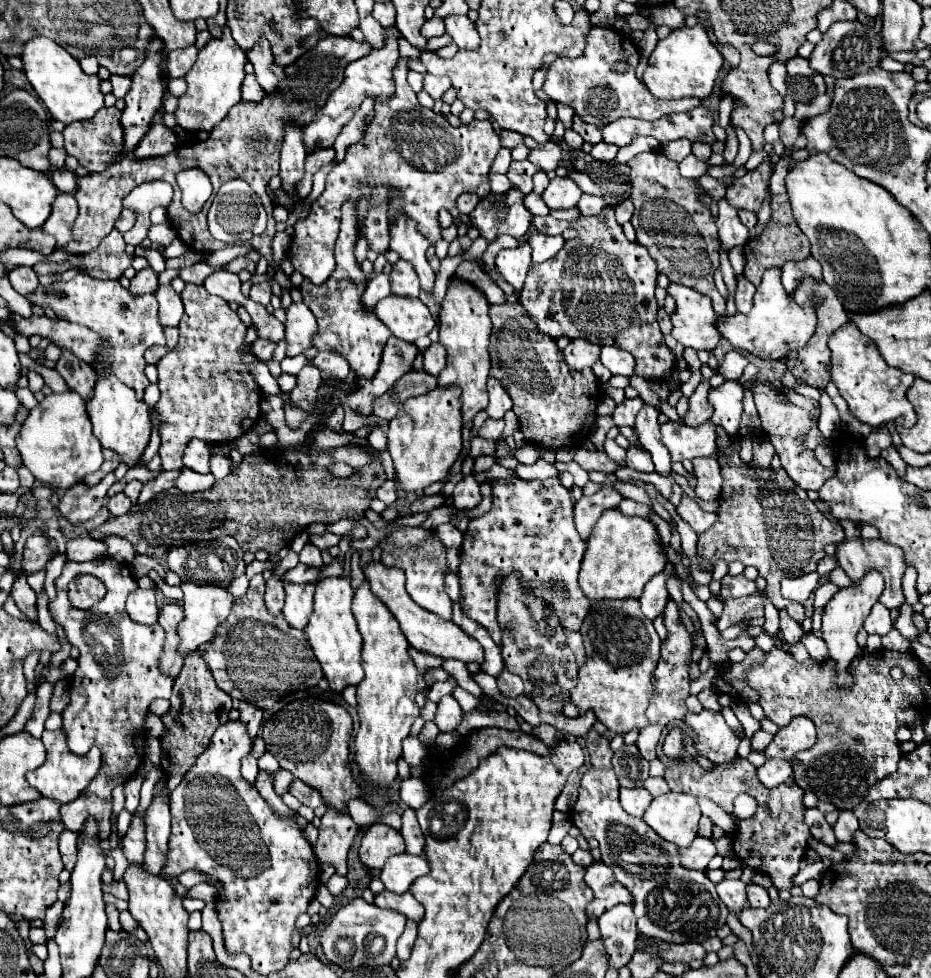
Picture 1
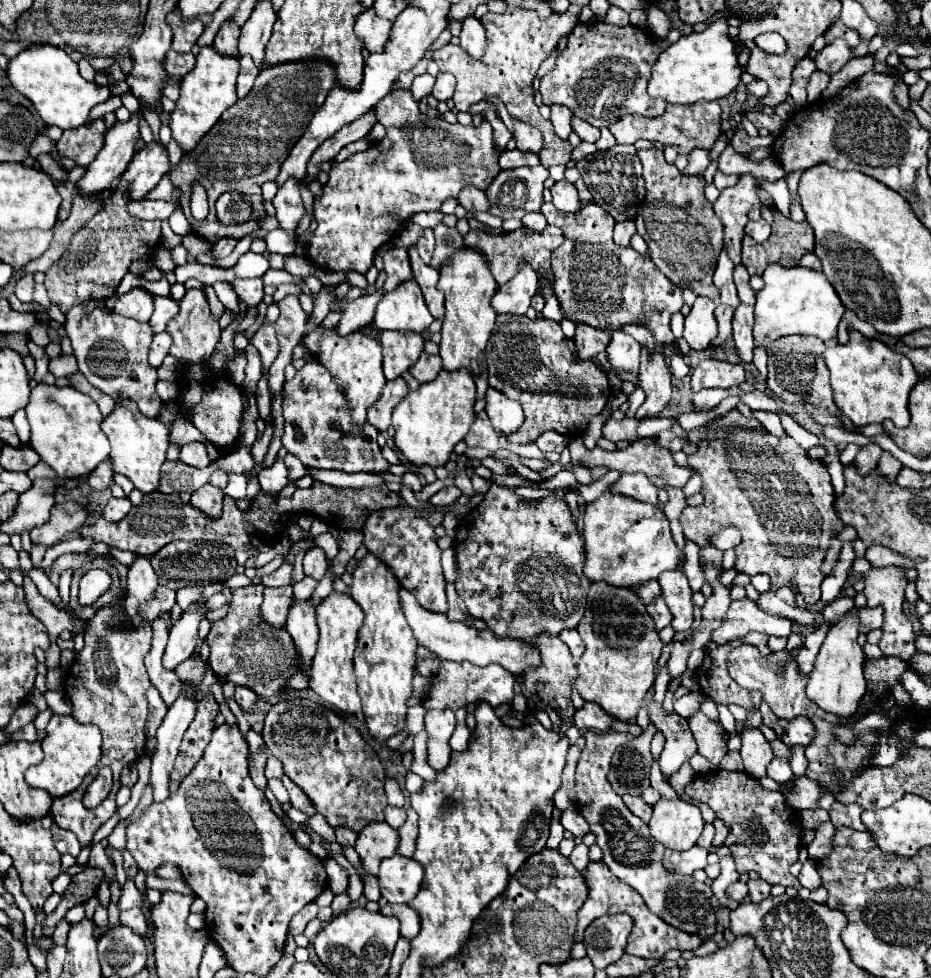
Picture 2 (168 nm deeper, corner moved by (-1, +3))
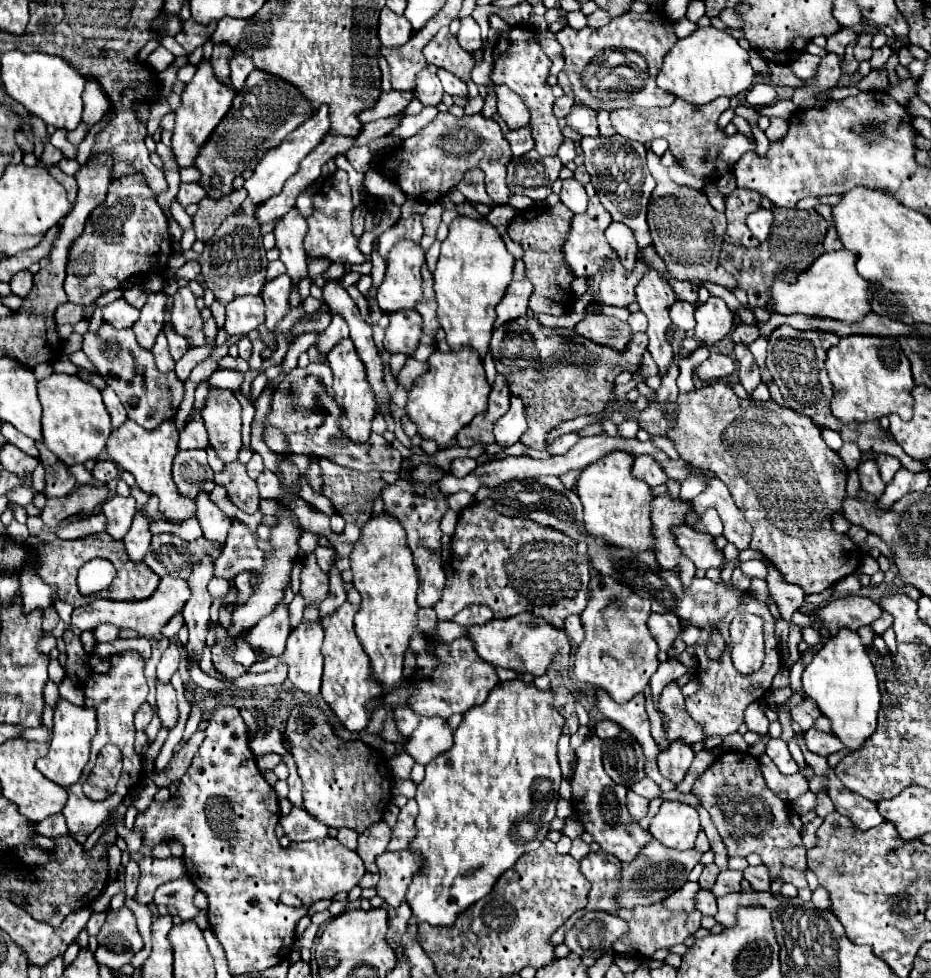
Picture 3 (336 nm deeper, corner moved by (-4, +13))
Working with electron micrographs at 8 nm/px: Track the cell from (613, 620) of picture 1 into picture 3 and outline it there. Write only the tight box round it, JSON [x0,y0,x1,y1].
[574,575,658,703]

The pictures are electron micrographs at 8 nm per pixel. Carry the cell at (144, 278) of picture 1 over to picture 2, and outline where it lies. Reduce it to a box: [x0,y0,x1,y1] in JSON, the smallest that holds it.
[115,287,153,321]

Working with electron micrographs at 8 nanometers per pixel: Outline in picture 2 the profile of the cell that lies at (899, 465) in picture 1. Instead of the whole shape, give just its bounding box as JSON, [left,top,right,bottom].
[877,451,903,483]

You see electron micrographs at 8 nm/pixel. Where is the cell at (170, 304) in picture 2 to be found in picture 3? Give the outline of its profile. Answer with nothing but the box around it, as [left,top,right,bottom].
[132,293,164,349]

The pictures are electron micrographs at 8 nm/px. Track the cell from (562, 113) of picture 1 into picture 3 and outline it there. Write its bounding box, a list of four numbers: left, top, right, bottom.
[554,95,574,119]

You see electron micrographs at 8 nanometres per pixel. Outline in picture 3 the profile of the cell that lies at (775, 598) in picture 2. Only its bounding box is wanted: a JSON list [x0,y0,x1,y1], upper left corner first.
[814,595,882,635]

